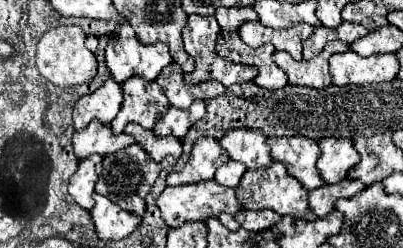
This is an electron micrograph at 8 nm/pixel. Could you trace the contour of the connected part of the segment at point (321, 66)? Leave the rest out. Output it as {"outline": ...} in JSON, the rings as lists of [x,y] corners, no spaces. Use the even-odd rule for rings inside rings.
{"outline":[[[332,41],[328,47],[316,55],[310,61],[294,61],[286,51],[276,51],[274,53],[274,63],[288,75],[290,85],[302,85],[302,87],[314,87],[314,89],[324,89],[328,87],[330,81],[330,71],[328,71],[328,59],[334,53],[348,51],[348,43]]]}

